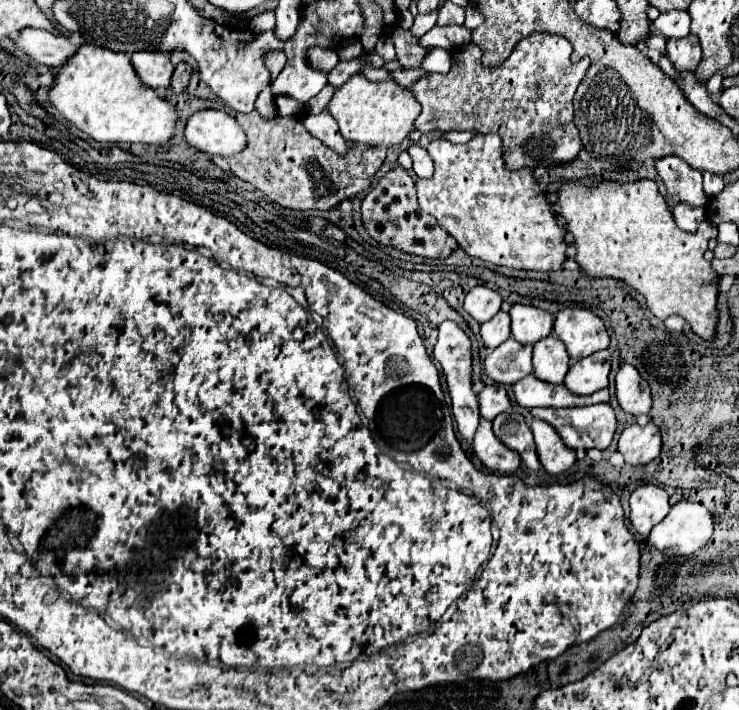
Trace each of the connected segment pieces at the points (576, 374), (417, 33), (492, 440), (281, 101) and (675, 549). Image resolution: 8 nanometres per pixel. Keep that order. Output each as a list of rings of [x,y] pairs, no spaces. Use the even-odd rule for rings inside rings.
[[[599,350],[583,360],[577,360],[565,378],[565,386],[575,394],[593,394],[609,386],[611,354],[609,350]]]
[[[438,9],[429,14],[418,14],[414,17],[414,22],[410,31],[416,38],[421,38],[436,25],[437,17]]]
[[[481,418],[475,438],[473,438],[473,450],[477,454],[477,458],[491,470],[491,472],[499,472],[499,474],[511,474],[519,468],[521,458],[515,450],[507,448],[503,442],[499,442],[499,438],[493,434],[491,422]]]
[[[275,96],[275,108],[279,116],[295,116],[301,112],[301,104],[287,96]]]
[[[681,500],[649,534],[649,544],[669,556],[687,556],[707,544],[713,534],[709,510],[697,502]]]

